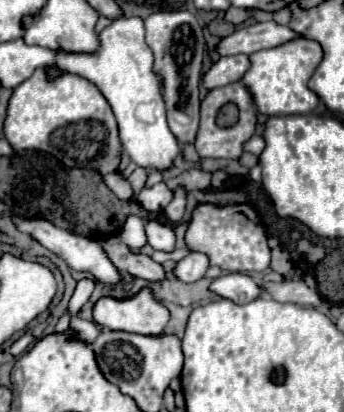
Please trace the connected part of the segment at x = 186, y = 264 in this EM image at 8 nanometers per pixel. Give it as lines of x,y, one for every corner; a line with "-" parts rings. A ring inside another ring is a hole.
191,252
187,258
177,262
175,276
183,282
197,282
205,276
207,268
209,268
209,258
201,252

